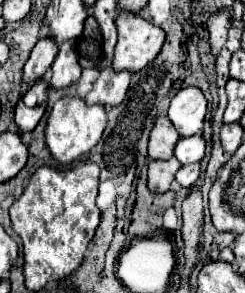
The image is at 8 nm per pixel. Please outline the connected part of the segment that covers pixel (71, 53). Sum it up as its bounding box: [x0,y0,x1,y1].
[50,41,80,87]

